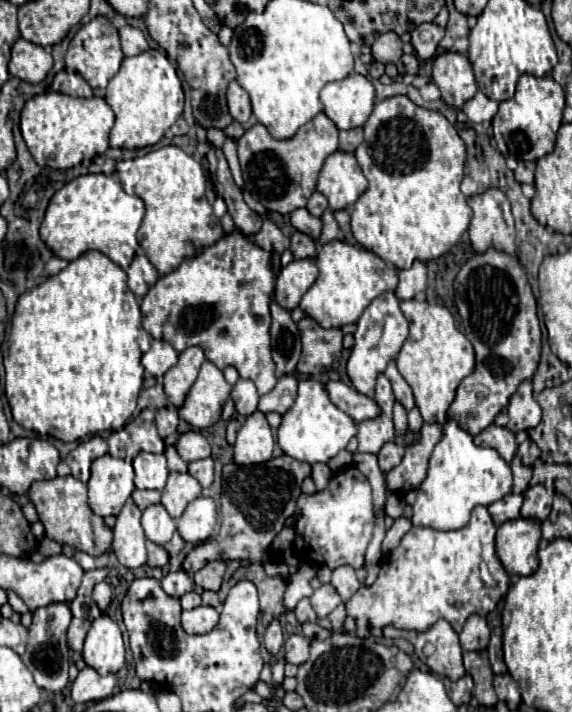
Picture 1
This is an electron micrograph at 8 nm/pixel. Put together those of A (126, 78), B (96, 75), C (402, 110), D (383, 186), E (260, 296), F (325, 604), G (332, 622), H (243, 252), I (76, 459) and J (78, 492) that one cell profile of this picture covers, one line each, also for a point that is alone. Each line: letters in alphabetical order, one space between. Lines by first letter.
A
B
C D
E H
F
G
I
J

